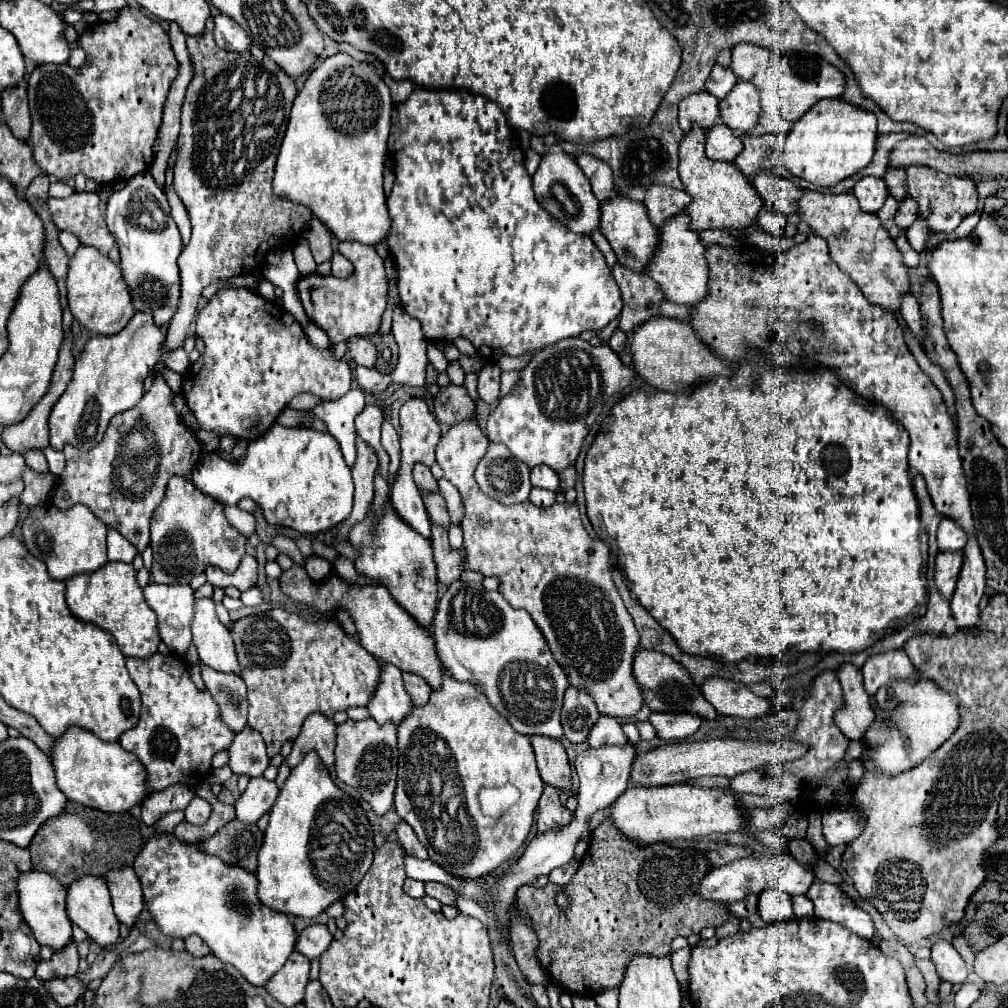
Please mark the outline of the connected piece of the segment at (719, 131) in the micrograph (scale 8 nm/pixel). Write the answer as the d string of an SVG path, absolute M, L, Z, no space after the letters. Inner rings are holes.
M716 123L706 133L706 155L718 161L734 161L742 151L742 141L724 123Z

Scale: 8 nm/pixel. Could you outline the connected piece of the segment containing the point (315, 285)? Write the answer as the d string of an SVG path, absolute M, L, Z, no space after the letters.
M340 241L338 251L352 261L354 273L348 279L320 277L316 273L304 275L298 281L298 295L306 309L310 321L322 327L334 343L342 343L352 335L374 335L378 333L382 313L388 305L388 281L384 275L384 265L372 245L364 245L358 241Z

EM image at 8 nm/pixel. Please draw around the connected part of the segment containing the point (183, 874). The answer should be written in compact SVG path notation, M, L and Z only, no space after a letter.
M156 833L142 843L134 871L160 933L172 939L186 939L188 935L202 937L210 951L220 961L234 965L248 983L264 985L294 951L294 927L288 915L262 905L256 875L202 853L200 841L184 843L174 833Z

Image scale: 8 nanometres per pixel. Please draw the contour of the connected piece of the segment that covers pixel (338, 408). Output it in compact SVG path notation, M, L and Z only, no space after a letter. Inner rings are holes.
M350 389L342 399L338 401L326 401L312 409L312 413L322 419L330 431L332 437L340 443L342 455L346 463L352 467L356 461L356 427L354 419L362 413L366 407L366 397L362 389Z

